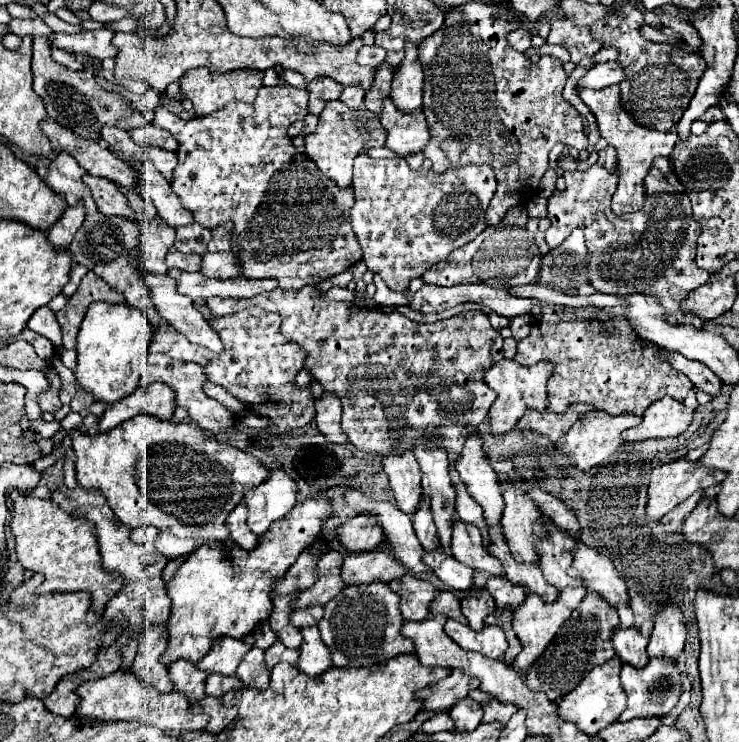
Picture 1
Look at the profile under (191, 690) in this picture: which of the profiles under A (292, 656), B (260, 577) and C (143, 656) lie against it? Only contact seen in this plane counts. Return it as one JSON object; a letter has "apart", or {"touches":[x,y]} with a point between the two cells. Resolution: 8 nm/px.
{"A":"apart","B":{"touches":[184,659]},"C":{"touches":[169,677]}}

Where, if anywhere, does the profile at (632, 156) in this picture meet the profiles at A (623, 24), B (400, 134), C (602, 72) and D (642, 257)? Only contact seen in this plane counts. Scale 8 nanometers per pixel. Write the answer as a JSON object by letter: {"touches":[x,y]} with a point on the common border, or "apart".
{"A":{"touches":[636,119]},"B":"apart","C":{"touches":[600,88]},"D":{"touches":[612,196]}}

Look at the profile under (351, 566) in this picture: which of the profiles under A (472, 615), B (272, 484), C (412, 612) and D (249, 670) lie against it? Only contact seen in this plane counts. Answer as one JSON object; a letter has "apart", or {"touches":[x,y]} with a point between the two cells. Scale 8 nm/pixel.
{"A":"apart","B":"apart","C":{"touches":[397,577]},"D":"apart"}

